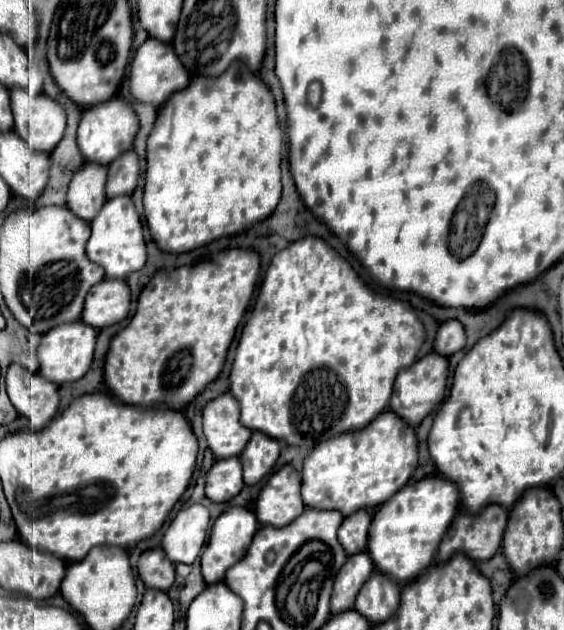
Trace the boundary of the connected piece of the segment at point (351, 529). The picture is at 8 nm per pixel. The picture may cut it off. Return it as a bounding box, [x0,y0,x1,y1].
[338,510,372,556]

